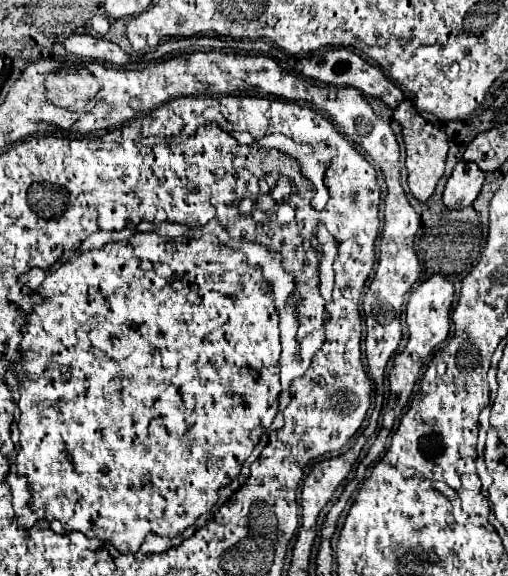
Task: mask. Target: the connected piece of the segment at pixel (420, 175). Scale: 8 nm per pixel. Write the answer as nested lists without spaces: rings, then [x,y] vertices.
[[[404,99],[396,109],[394,109],[394,119],[402,127],[404,135],[404,145],[406,145],[406,169],[408,169],[408,187],[416,199],[428,199],[434,189],[438,179],[444,173],[444,163],[446,163],[446,153],[448,153],[448,143],[446,135],[436,129],[432,123],[428,123],[420,113],[414,109],[412,101]]]

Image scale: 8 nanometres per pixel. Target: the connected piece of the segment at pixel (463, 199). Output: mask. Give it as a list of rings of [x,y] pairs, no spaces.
[[[458,161],[450,179],[446,181],[442,201],[448,209],[462,209],[472,205],[478,197],[484,183],[484,173],[478,169],[476,163]]]

